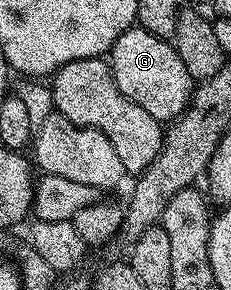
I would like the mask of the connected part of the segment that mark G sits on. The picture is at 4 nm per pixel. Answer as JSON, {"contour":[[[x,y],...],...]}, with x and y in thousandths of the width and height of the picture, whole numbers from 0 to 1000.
{"contour":[[[580,83],[494,138],[459,210],[485,231],[494,290],[511,290],[528,331],[580,345],[597,372],[632,372],[697,428],[740,424],[814,369],[840,286],[823,248],[805,248],[805,221],[788,221],[788,193],[771,193],[732,134],[667,124]]]}

